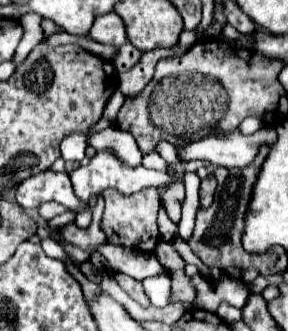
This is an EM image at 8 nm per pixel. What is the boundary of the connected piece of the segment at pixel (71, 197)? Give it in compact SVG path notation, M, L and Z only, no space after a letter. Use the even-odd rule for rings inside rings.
M49 169L17 185L17 203L23 209L31 211L47 201L57 201L67 209L77 209L77 211L83 209L71 189L71 181L67 173L55 173Z

